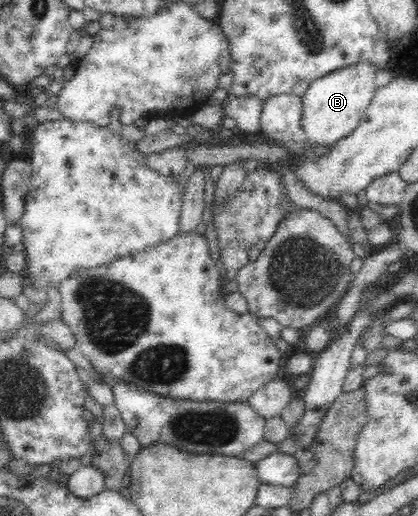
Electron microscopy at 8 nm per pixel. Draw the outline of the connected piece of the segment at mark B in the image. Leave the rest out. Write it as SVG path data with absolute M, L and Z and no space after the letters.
M364 60L358 64L350 64L350 66L334 70L326 76L312 81L301 96L303 110L301 116L303 138L301 140L307 141L314 147L332 147L344 136L352 134L378 88L376 72L378 72L376 65Z

